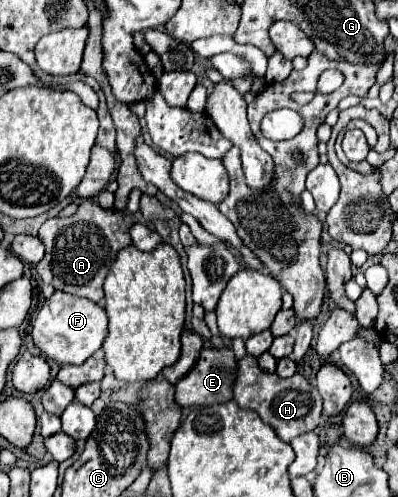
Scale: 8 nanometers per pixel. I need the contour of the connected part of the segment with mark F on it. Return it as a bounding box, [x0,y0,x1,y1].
[33,291,107,365]

